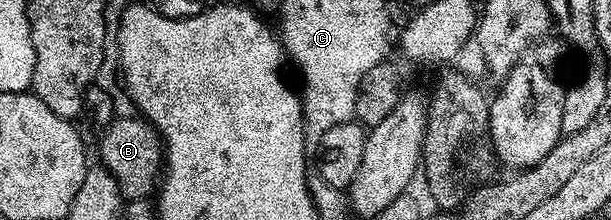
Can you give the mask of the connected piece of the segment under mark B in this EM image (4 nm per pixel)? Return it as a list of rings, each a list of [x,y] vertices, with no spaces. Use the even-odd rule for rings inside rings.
[[[117,116],[107,129],[103,130],[100,141],[100,157],[103,168],[107,169],[116,178],[120,187],[121,198],[128,201],[142,201],[149,195],[148,192],[155,190],[158,185],[158,178],[162,173],[162,162],[164,160],[164,143],[159,133],[139,116],[121,117]]]

